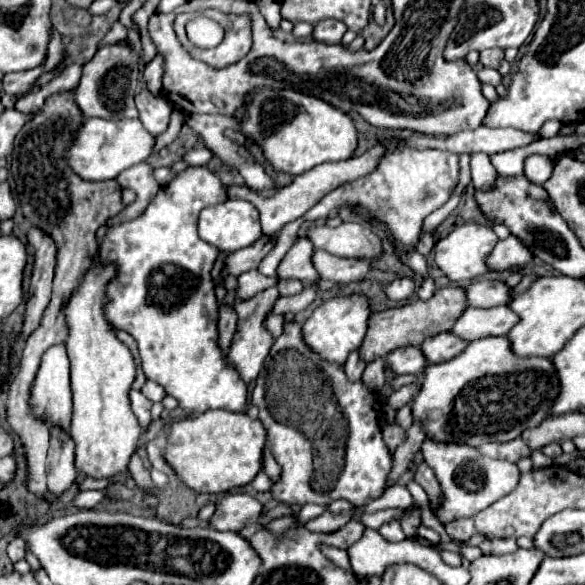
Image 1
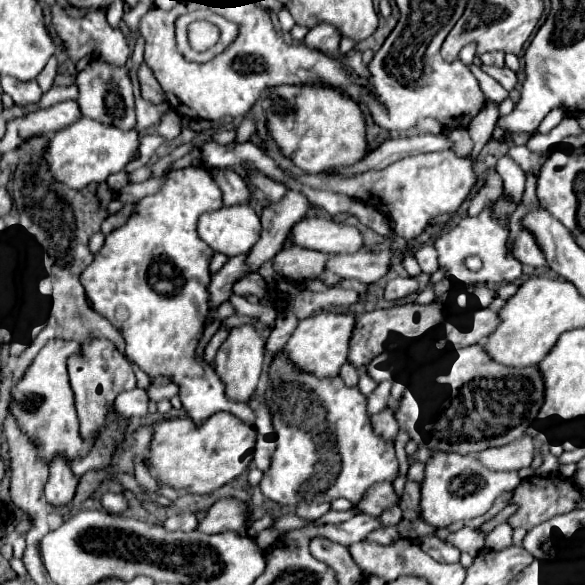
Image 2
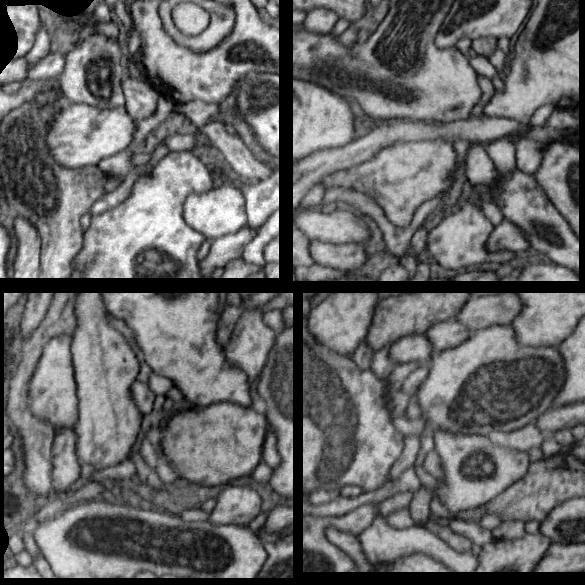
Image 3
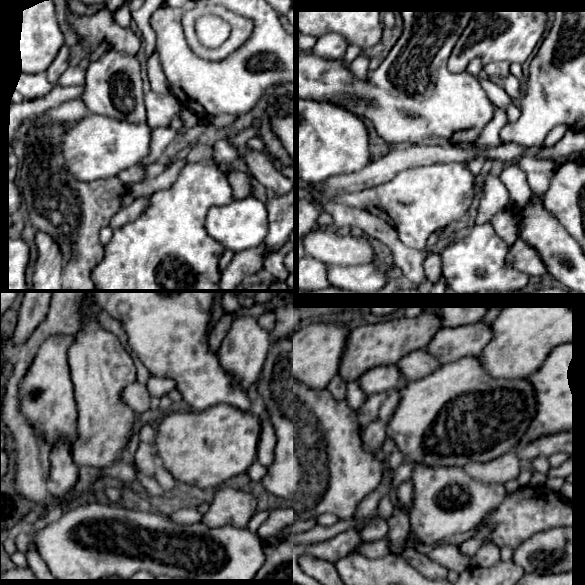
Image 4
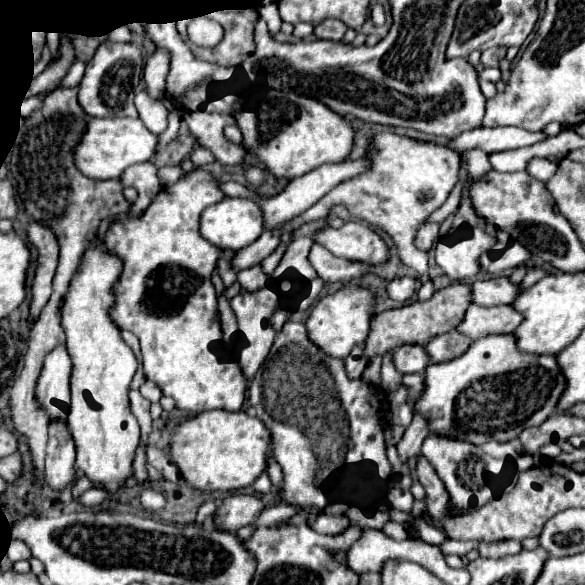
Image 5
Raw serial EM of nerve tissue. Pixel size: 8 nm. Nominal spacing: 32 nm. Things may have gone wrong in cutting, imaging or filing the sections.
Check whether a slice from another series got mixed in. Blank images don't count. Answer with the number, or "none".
none

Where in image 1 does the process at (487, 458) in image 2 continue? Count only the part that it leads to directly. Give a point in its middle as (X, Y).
(514, 452)

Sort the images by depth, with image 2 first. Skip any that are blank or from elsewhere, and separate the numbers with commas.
2, 4, 3, 1, 5

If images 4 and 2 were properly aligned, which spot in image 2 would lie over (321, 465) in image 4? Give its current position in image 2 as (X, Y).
(334, 450)

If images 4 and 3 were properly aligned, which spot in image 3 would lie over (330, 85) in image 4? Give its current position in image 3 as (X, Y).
(317, 62)

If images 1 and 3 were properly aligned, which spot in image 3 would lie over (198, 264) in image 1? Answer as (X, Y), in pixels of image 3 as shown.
(184, 249)

